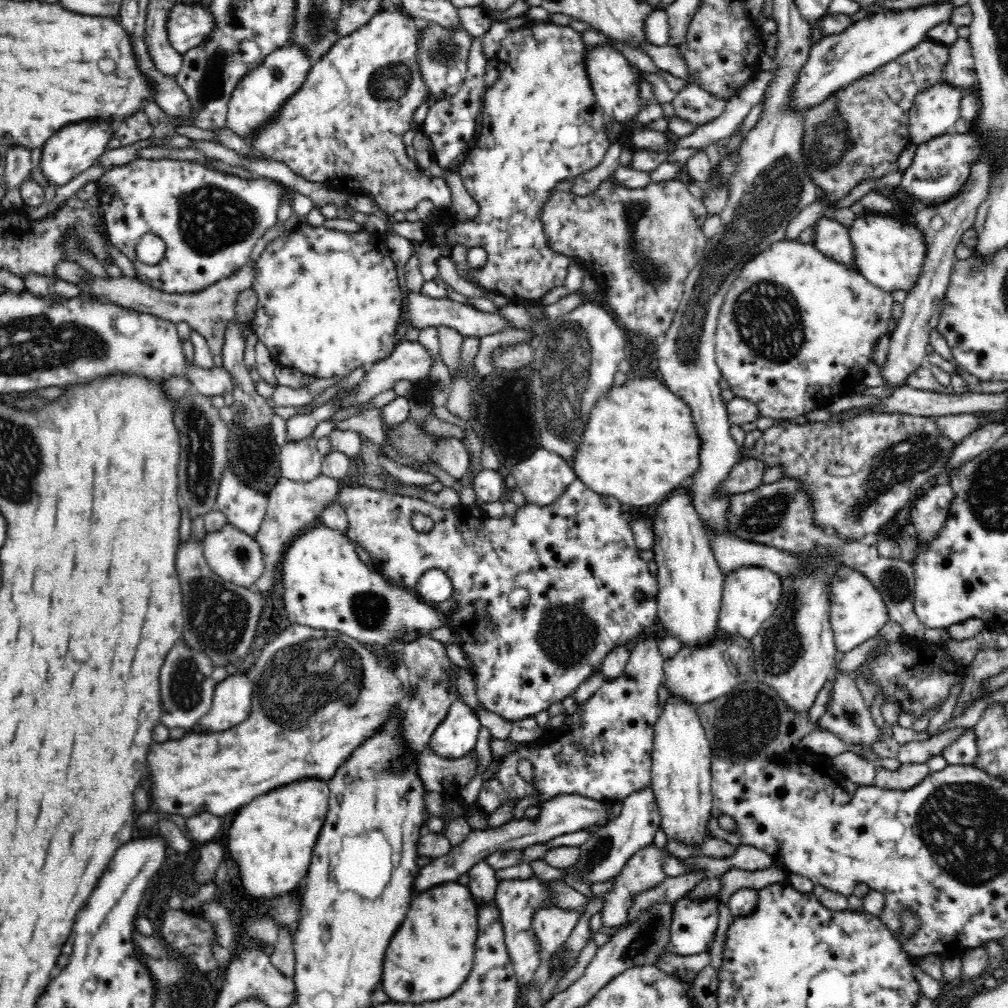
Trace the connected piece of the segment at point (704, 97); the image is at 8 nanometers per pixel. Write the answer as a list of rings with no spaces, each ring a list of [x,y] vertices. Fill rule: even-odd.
[[[687,84],[684,90],[675,93],[674,104],[678,118],[695,125],[715,120],[726,108],[728,100],[720,98],[703,87]]]

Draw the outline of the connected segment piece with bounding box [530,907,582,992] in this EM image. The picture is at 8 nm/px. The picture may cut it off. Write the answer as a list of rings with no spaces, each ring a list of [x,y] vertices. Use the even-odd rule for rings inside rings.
[[[562,907],[538,909],[534,913],[533,929],[542,948],[540,968],[535,972],[530,984],[536,991],[539,992],[549,979],[548,962],[552,954],[562,948],[562,944],[570,937],[581,915],[582,912],[573,908]]]

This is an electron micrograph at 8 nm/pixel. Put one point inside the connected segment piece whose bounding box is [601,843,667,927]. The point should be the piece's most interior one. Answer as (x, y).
(643, 871)

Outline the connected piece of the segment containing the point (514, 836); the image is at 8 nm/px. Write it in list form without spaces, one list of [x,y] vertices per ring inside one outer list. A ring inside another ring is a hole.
[[[554,794],[553,798],[541,803],[538,807],[540,813],[537,818],[528,819],[526,816],[510,820],[507,824],[502,824],[495,828],[474,829],[468,834],[467,838],[456,846],[452,846],[448,853],[432,858],[432,862],[424,866],[414,882],[415,890],[426,890],[436,884],[456,881],[462,875],[466,875],[472,866],[479,861],[485,860],[491,854],[498,851],[510,852],[520,850],[537,844],[545,844],[556,837],[586,831],[594,824],[605,827],[607,824],[609,808],[608,803],[596,801],[579,794]]]

